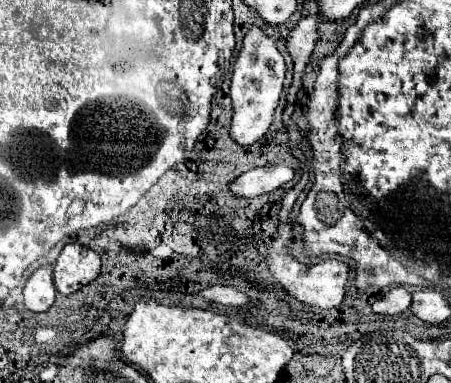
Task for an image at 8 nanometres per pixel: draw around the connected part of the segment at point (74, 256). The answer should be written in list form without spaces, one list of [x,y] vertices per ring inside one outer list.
[[[73,242],[63,248],[55,264],[57,292],[69,296],[99,276],[101,258],[91,248]]]

